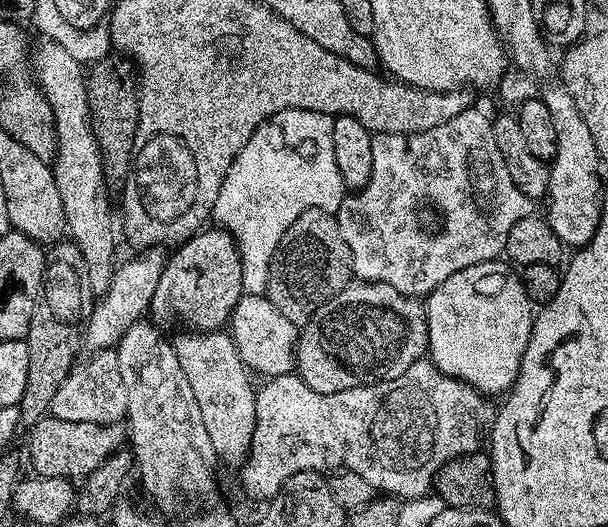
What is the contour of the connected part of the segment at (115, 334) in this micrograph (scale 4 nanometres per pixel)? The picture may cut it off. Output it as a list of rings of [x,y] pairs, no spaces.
[[[149,247],[141,250],[133,259],[119,264],[112,272],[110,289],[95,300],[88,322],[83,329],[82,343],[89,352],[107,351],[115,348],[120,338],[130,329],[130,325],[141,322],[140,315],[152,306],[154,289],[158,289],[158,277],[162,277],[162,269],[166,262],[166,255],[159,247]]]

